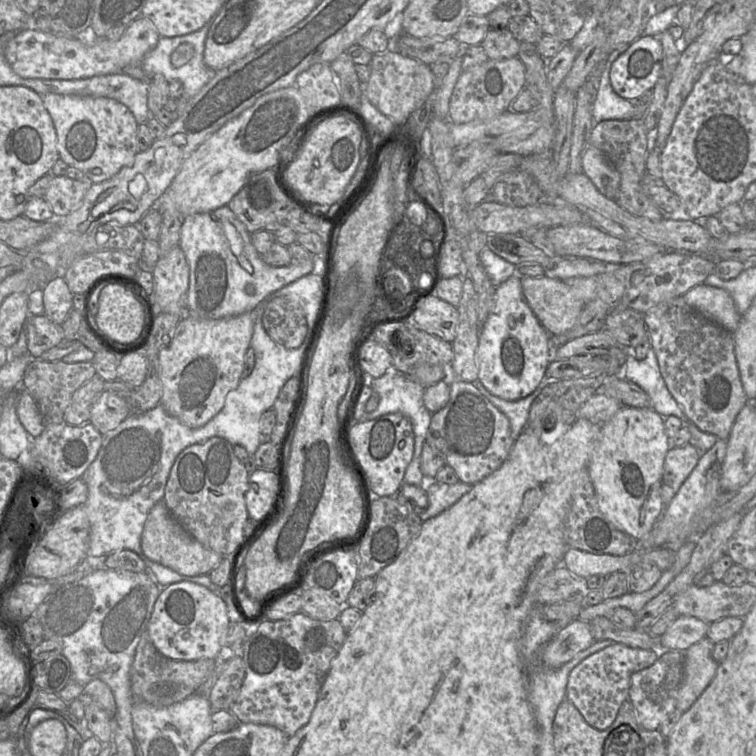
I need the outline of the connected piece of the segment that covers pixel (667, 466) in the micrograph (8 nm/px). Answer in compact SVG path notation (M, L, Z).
M691 443L667 451L661 479L661 499L665 507L677 494L699 459L698 450Z

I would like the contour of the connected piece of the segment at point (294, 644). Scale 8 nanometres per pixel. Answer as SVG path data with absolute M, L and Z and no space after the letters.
M301 611L289 618L276 621L265 619L262 623L246 625L246 637L242 645L245 678L237 699L228 711L240 723L266 724L280 729L288 737L294 735L308 723L331 662L347 634L339 619L320 621Z

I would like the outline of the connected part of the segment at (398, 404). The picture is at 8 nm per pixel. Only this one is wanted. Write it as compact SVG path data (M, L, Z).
M391 369L381 377L373 378L371 381L372 388L374 392L379 395L380 401L378 407L373 412L366 412L363 415L363 419L360 419L360 421L372 420L396 412L407 415L413 425L415 443L413 458L406 469L404 482L416 486L426 485L426 477L421 471L421 456L432 418L432 413L425 407L423 401L424 392L427 387L422 386L413 379L410 379L404 373L395 369Z

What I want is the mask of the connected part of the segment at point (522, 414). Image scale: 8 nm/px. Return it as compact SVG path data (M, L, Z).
M544 374L544 378L531 394L514 401L504 400L500 397L490 394L478 379L473 381L473 384L493 405L495 405L508 418L511 428L511 436L515 441L526 427L531 404L540 394L542 389L547 384L549 384L549 379L546 378Z

